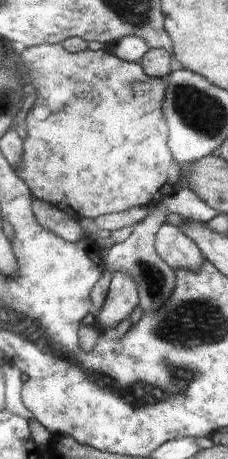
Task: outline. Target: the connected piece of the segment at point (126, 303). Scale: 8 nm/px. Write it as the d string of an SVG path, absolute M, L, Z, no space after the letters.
M115 271L107 302L96 313L96 324L103 331L115 332L115 327L119 326L123 320L130 318L141 301L140 284L137 279L129 273Z

